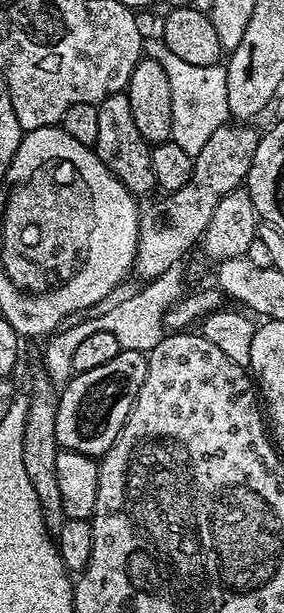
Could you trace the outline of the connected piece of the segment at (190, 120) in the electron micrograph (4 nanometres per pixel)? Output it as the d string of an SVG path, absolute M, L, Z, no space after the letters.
M161 39L148 40L145 53L161 63L161 67L165 67L165 75L169 79L169 91L173 95L173 131L170 141L189 151L189 155L195 158L201 147L209 143L209 135L213 135L217 127L228 124L229 91L226 76L222 72L213 71L212 67L193 67L185 63L185 59L173 55L173 51L169 51L169 47Z

